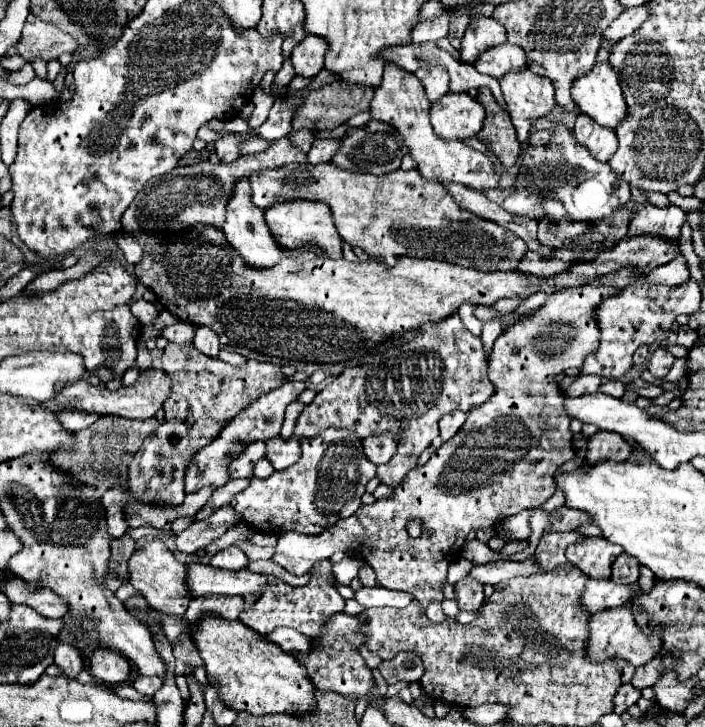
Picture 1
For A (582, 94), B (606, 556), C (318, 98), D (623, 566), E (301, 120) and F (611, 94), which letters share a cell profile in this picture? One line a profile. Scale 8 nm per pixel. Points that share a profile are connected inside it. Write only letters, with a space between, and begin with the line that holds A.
A F
B
C E
D

